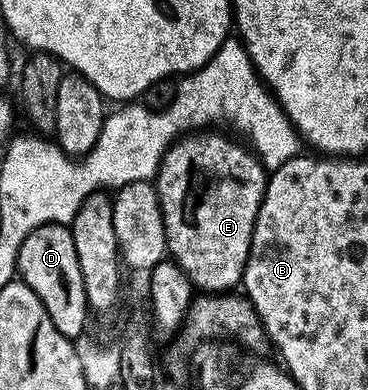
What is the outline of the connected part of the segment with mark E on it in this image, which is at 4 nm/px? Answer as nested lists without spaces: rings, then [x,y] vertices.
[[[191,132],[185,136],[179,137],[177,142],[173,142],[172,145],[166,149],[166,154],[162,157],[161,164],[158,165],[158,172],[156,175],[158,199],[160,200],[160,208],[164,216],[166,249],[169,257],[187,274],[192,286],[202,292],[230,292],[241,283],[242,273],[246,267],[248,252],[252,244],[252,232],[256,224],[256,216],[260,212],[260,204],[262,203],[264,192],[266,191],[266,179],[268,177],[266,167],[262,165],[257,154],[255,154],[249,146],[243,144],[241,141],[235,140],[229,133],[226,133],[227,135],[218,133],[222,132]]]

